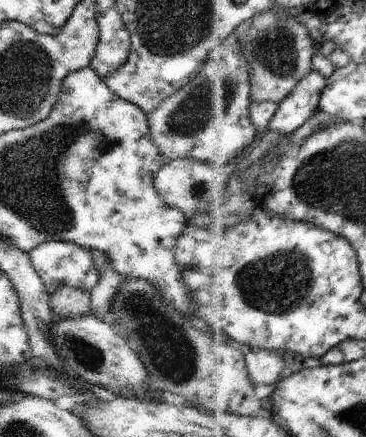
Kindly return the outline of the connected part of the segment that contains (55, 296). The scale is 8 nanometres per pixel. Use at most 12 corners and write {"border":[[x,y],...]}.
{"border":[[60,286],[50,295],[58,319],[92,314],[90,290]]}

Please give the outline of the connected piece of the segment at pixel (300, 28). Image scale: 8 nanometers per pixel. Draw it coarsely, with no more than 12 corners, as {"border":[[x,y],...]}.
{"border":[[278,10],[236,33],[254,101],[282,104],[312,74],[317,40]]}

